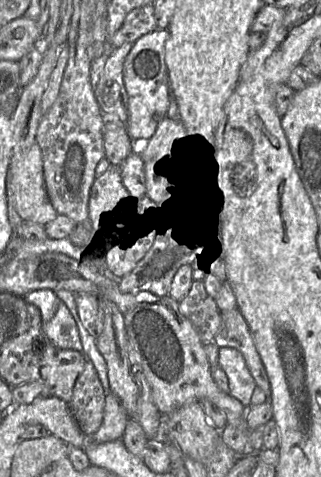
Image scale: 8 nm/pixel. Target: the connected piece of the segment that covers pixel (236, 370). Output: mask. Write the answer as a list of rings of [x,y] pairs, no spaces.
[[[220,346],[218,358],[218,365],[228,377],[229,394],[238,399],[244,406],[250,405],[257,384],[242,353],[229,346]]]

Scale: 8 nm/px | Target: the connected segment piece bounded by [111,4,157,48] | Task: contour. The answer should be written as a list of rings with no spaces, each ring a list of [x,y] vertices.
[[[148,4],[130,11],[111,39],[113,47],[134,43],[141,36],[157,29],[153,5]]]

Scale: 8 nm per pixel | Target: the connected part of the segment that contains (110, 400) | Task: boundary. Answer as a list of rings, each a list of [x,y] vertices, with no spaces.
[[[110,390],[106,395],[103,422],[100,428],[91,435],[91,442],[101,444],[119,440],[124,434],[128,420],[126,410]]]

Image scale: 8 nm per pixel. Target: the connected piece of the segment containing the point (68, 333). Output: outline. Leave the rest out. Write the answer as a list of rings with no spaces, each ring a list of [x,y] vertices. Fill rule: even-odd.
[[[59,301],[54,317],[43,324],[43,332],[54,346],[82,352],[82,344],[76,323],[66,305]]]

